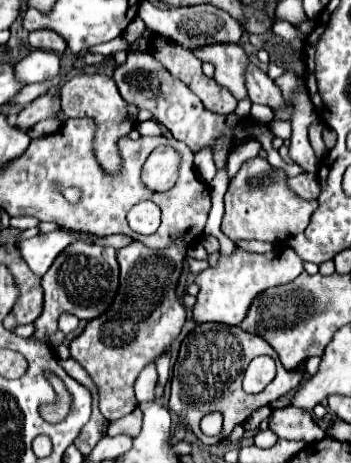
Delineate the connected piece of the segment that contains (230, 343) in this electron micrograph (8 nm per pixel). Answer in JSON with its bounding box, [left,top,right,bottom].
[170,323,302,445]

